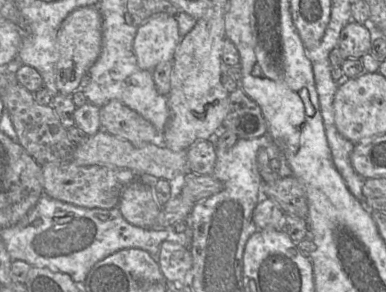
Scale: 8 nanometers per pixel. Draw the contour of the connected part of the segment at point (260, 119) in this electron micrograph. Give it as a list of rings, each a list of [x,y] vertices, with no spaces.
[[[237,87],[229,94],[229,109],[222,122],[222,126],[233,131],[238,139],[254,139],[267,133],[267,122],[261,108],[240,87]]]

